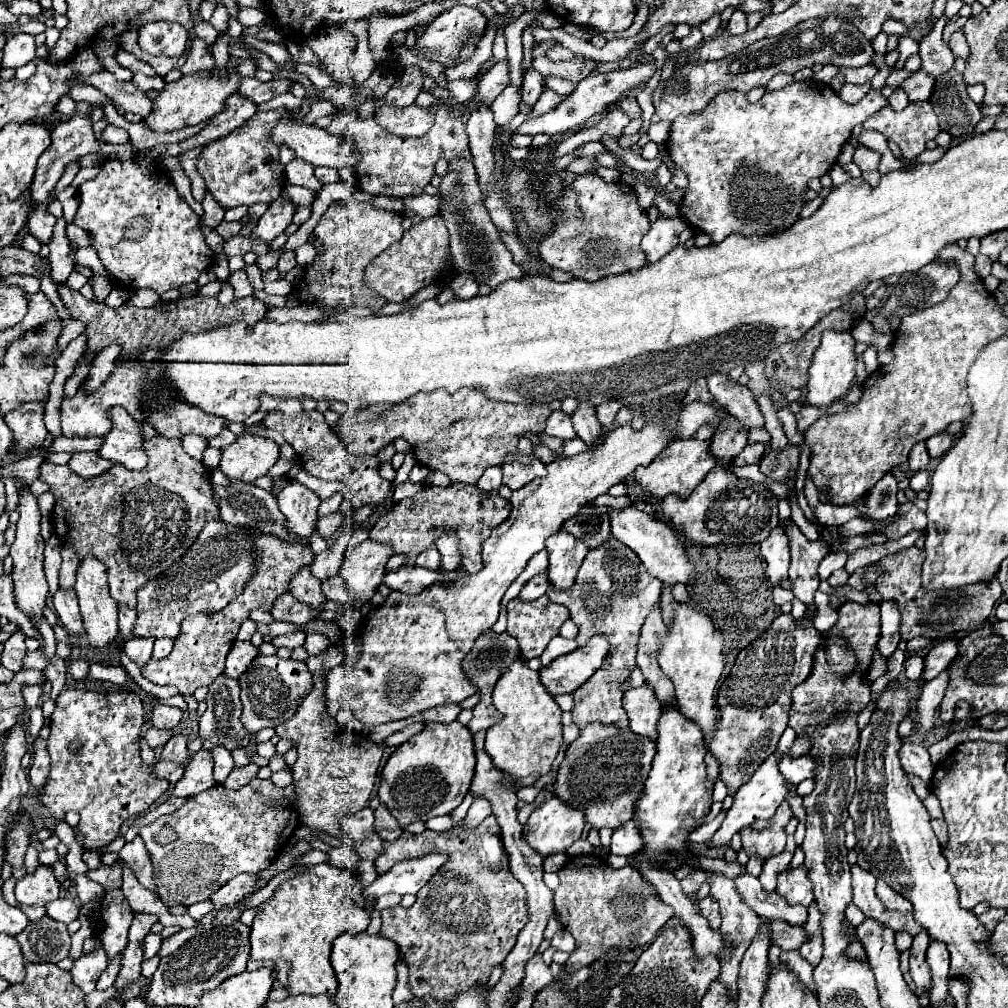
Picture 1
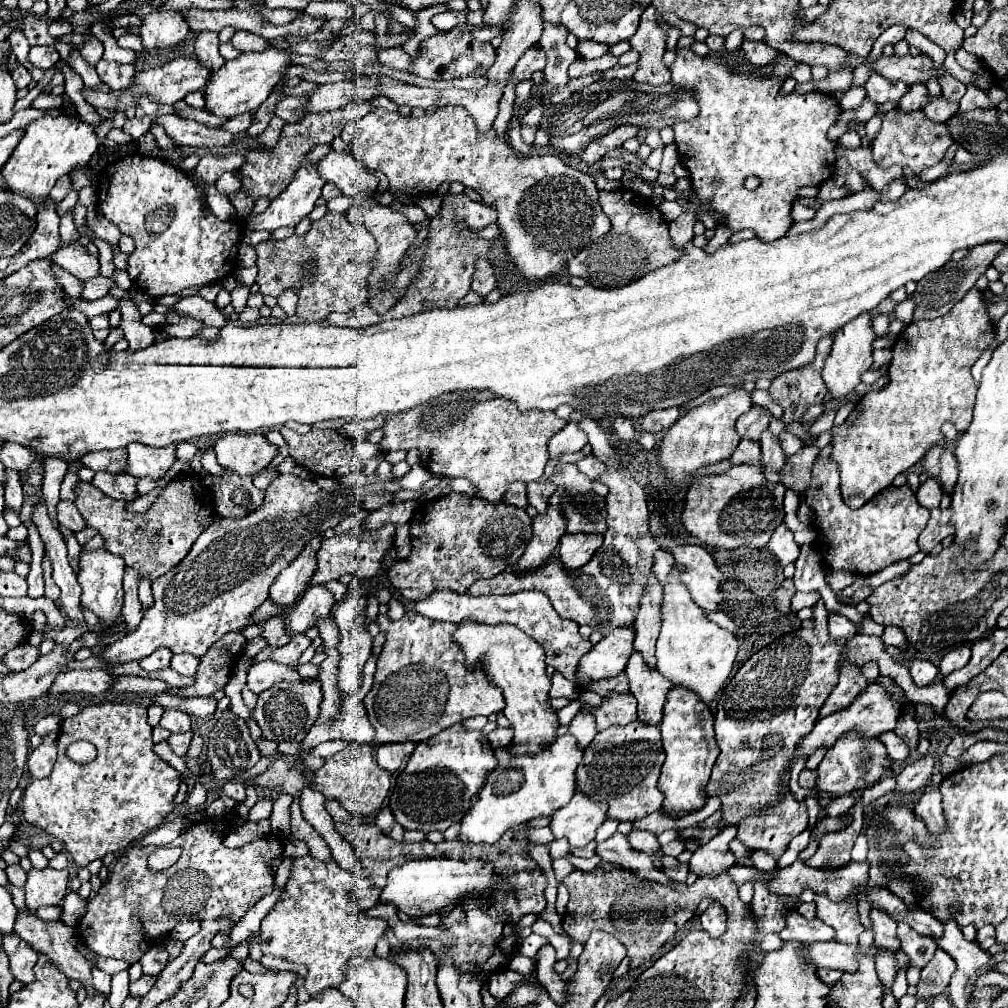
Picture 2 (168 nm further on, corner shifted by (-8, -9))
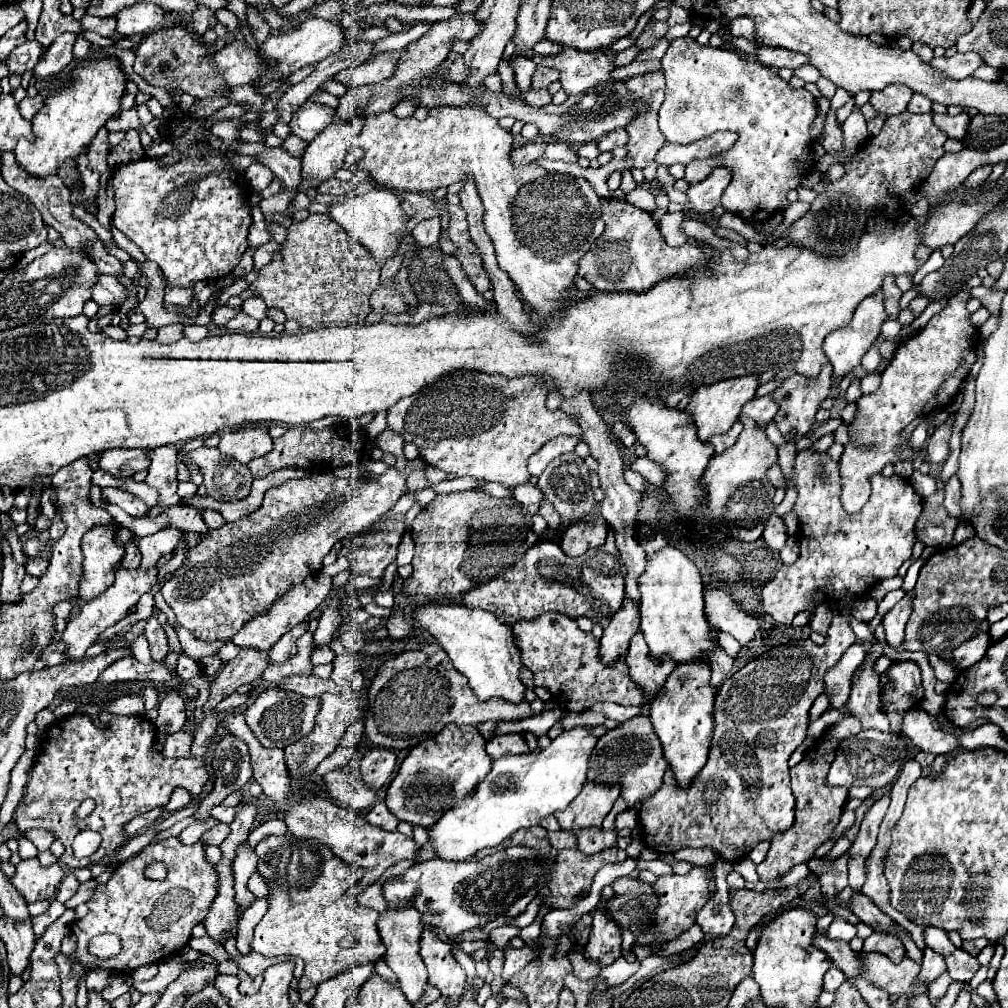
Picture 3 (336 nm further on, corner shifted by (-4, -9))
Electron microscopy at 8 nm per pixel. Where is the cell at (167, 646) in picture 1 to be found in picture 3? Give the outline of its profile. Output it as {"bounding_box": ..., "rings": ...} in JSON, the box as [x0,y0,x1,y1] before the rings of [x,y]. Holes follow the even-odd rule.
{"bounding_box":[177,654,201,680],"rings":[[[181,654],[179,660],[177,660],[177,674],[183,678],[183,680],[191,680],[191,678],[199,678],[201,676],[201,666],[189,658],[187,654]]]}

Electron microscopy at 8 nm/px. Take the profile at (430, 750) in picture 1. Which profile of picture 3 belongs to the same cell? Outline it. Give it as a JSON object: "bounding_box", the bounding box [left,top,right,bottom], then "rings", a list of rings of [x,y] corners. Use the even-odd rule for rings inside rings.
{"bounding_box":[385,726,491,828],"rings":[[[447,726],[437,736],[427,738],[419,746],[411,748],[411,752],[403,760],[397,776],[393,778],[393,782],[387,788],[385,804],[399,820],[415,824],[415,826],[429,828],[455,802],[459,802],[461,798],[471,794],[479,786],[479,782],[483,782],[483,778],[489,774],[489,770],[491,770],[491,756],[485,752],[485,740],[479,734],[479,730],[475,726]]]}

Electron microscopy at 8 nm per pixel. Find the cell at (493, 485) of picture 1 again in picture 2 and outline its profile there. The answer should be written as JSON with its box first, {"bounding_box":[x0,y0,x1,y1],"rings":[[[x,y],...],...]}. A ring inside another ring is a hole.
{"bounding_box":[503,482,527,508],"rings":[[[511,482],[511,486],[507,486],[507,492],[503,494],[503,502],[525,508],[527,506],[527,494],[525,494],[525,484],[523,482]]]}

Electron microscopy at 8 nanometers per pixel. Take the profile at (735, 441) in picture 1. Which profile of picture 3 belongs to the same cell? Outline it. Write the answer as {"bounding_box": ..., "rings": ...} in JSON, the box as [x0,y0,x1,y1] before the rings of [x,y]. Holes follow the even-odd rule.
{"bounding_box":[741,394,779,426],"rings":[[[767,394],[767,396],[753,398],[751,402],[747,402],[747,404],[743,406],[743,412],[741,412],[741,414],[753,418],[753,420],[755,420],[757,424],[761,424],[761,426],[767,426],[767,424],[775,418],[777,410],[779,410],[779,404],[771,398],[771,394]]]}

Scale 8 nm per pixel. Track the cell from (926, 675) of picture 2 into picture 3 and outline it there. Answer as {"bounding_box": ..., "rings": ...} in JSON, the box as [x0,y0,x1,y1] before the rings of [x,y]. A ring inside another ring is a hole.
{"bounding_box":[881,662,923,732],"rings":[[[895,662],[887,670],[887,684],[883,686],[881,694],[881,712],[887,714],[891,732],[901,732],[903,716],[889,716],[891,712],[905,714],[907,710],[919,706],[923,700],[923,686],[921,686],[921,670],[915,662]]]}

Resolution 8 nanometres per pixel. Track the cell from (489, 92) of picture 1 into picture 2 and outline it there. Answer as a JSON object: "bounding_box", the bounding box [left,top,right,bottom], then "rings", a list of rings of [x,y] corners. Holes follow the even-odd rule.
{"bounding_box":[513,48,545,84],"rings":[[[529,48],[529,50],[525,50],[525,54],[519,58],[517,66],[513,68],[513,80],[515,80],[515,84],[531,80],[531,74],[535,70],[543,70],[543,68],[545,68],[545,52]]]}

